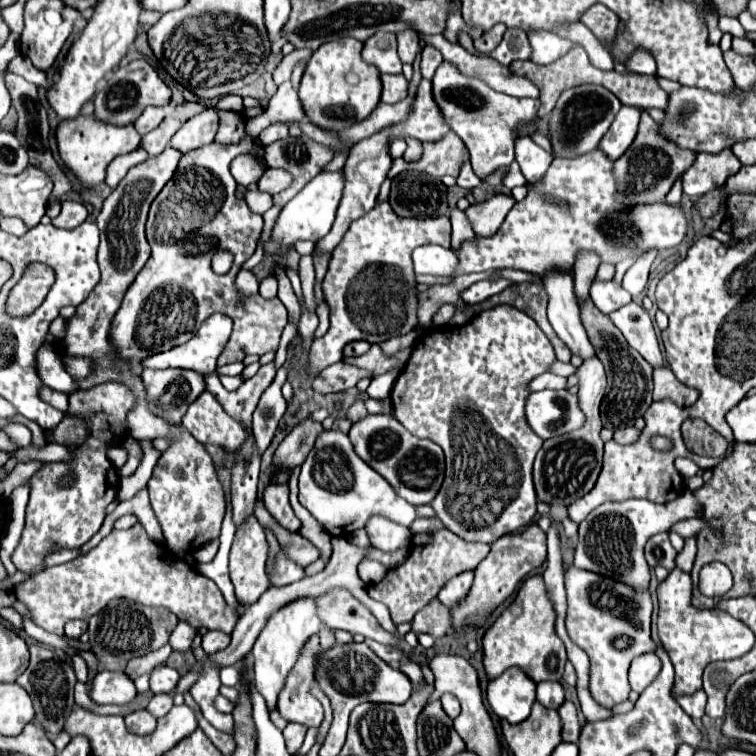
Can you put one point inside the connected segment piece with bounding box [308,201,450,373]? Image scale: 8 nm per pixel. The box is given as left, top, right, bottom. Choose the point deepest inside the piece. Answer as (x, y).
(370, 287)

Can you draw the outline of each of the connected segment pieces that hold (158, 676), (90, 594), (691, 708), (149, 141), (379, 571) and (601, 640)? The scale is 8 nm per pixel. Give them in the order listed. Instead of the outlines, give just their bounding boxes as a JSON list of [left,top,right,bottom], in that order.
[[150,667,180,693],[16,523,238,635],[674,689,706,717],[140,101,208,155],[358,561,386,583],[564,567,656,707]]

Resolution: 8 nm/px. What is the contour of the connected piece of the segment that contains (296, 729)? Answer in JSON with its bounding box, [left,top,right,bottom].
[284,723,308,755]

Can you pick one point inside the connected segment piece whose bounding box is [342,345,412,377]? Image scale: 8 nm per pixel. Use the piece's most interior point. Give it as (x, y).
(375, 362)

